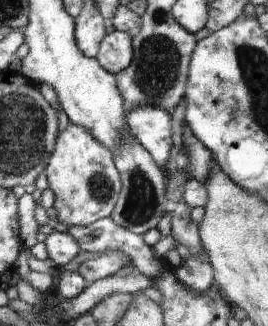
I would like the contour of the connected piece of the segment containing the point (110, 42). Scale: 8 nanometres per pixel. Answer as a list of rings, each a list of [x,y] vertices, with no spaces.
[[[116,30],[102,39],[96,59],[105,71],[116,75],[129,68],[132,55],[132,38],[128,33]]]

